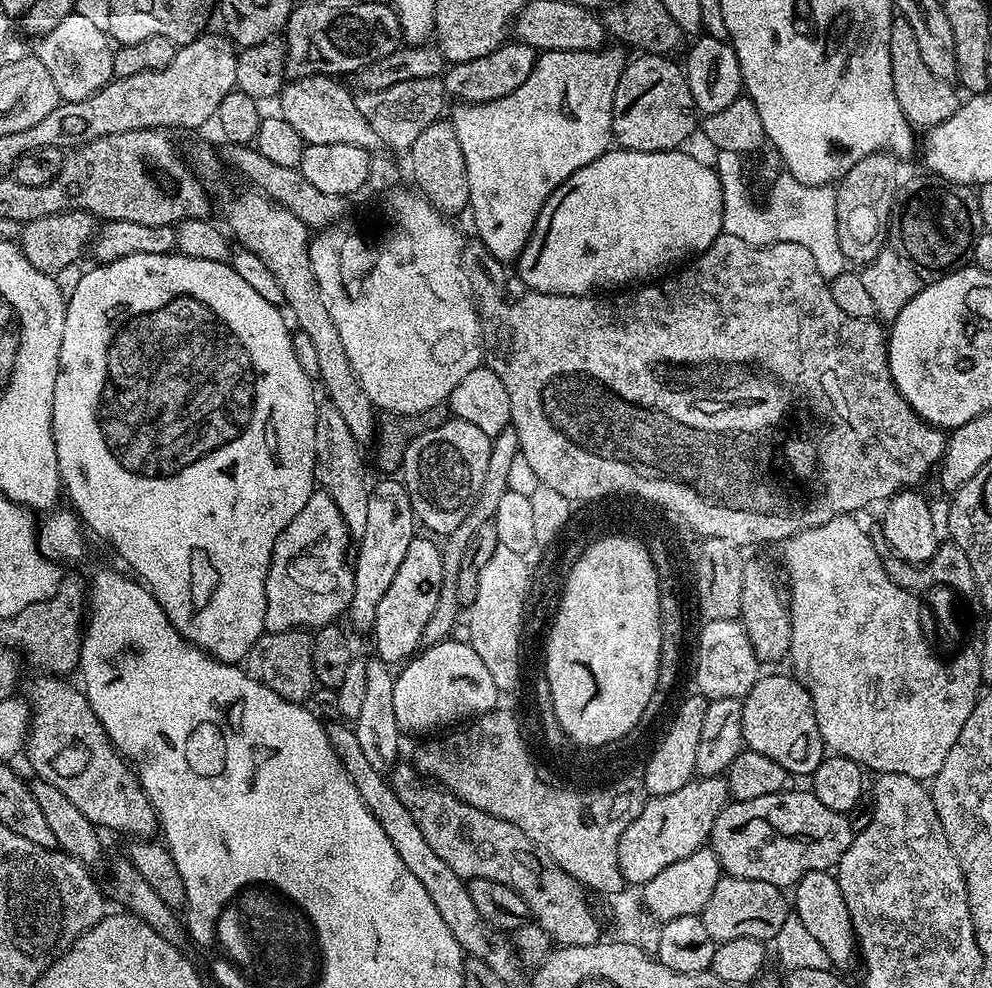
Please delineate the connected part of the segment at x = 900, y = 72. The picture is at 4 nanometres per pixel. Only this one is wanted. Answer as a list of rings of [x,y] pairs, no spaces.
[[[902,18],[893,19],[890,26],[890,74],[894,74],[894,98],[898,98],[898,106],[902,106],[902,114],[913,129],[927,130],[938,126],[960,109],[962,100],[961,97],[956,97],[957,89],[949,81],[936,77],[925,66],[922,62],[922,53],[918,51],[918,41],[914,38],[914,30],[910,30],[910,22],[906,22]]]

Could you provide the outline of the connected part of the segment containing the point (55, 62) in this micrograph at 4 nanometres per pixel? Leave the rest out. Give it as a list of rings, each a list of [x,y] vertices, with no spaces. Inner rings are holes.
[[[74,11],[66,18],[62,18],[62,22],[54,26],[54,30],[50,30],[35,42],[37,44],[34,55],[42,62],[42,66],[46,66],[46,70],[50,70],[50,78],[54,78],[54,86],[58,86],[61,101],[90,98],[90,94],[102,90],[102,86],[106,86],[114,78],[113,41],[107,32],[98,30],[94,22],[82,18],[80,12]]]

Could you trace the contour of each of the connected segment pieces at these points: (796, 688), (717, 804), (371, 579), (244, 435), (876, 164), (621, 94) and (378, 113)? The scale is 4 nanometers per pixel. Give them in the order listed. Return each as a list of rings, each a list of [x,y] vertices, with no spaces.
[[[761,675],[754,686],[742,698],[742,734],[747,751],[766,754],[766,758],[778,762],[778,766],[786,766],[793,777],[811,777],[814,770],[823,762],[826,749],[822,742],[822,734],[818,734],[818,718],[814,718],[814,702],[810,694],[796,679],[795,675],[767,676]]]
[[[723,775],[696,776],[686,786],[674,790],[674,794],[662,794],[645,799],[644,808],[626,826],[618,842],[618,866],[624,875],[625,885],[642,886],[654,878],[654,874],[682,862],[694,850],[705,847],[711,837],[714,818],[729,803],[728,781]]]
[[[380,478],[371,485],[368,493],[370,507],[366,509],[366,530],[358,537],[360,549],[354,552],[354,590],[352,601],[346,613],[358,627],[371,629],[374,618],[378,614],[378,602],[382,602],[382,594],[394,582],[394,574],[398,574],[398,566],[402,566],[402,558],[406,558],[406,550],[410,550],[410,542],[417,535],[417,521],[414,519],[412,503],[403,483],[396,478]]]
[[[130,254],[130,255],[129,255],[129,256],[127,256],[127,257],[126,257],[126,258],[118,258],[118,259],[117,259],[117,260],[115,260],[115,261],[114,261],[114,262],[110,262],[110,263],[109,263],[109,264],[102,264],[102,263],[97,263],[97,264],[96,264],[96,265],[95,265],[95,266],[92,266],[92,267],[96,267],[96,268],[92,268],[92,269],[90,269],[90,270],[89,270],[89,272],[88,272],[88,273],[86,273],[86,274],[85,274],[85,276],[84,276],[84,277],[82,277],[82,278],[81,278],[81,280],[80,280],[80,281],[78,281],[78,282],[77,282],[77,284],[76,284],[76,285],[74,285],[74,286],[73,286],[73,288],[72,288],[72,296],[71,296],[71,292],[70,292],[70,295],[69,295],[69,296],[68,296],[68,297],[67,297],[67,300],[66,300],[66,307],[65,307],[65,309],[64,309],[64,329],[63,329],[63,330],[62,330],[62,350],[61,350],[61,351],[60,351],[60,369],[59,369],[59,370],[58,370],[58,378],[57,378],[57,379],[56,379],[56,381],[55,381],[55,382],[54,382],[54,410],[53,410],[53,411],[52,411],[52,433],[53,433],[53,434],[54,434],[54,438],[55,438],[55,439],[56,439],[56,453],[57,453],[57,454],[58,454],[58,466],[59,466],[59,467],[60,467],[60,483],[61,483],[61,485],[62,485],[62,488],[63,488],[63,491],[64,491],[64,492],[65,492],[65,493],[66,493],[66,496],[69,496],[69,498],[70,498],[70,499],[72,499],[72,504],[73,504],[73,505],[72,505],[72,504],[71,504],[71,507],[72,507],[72,508],[73,508],[73,509],[74,509],[74,511],[75,511],[75,513],[76,513],[76,515],[77,515],[77,517],[79,517],[79,519],[80,519],[80,520],[81,520],[81,521],[83,521],[83,523],[84,523],[84,524],[85,524],[85,525],[87,525],[87,527],[88,527],[88,528],[89,528],[89,529],[91,529],[91,528],[90,528],[90,527],[92,527],[92,528],[93,528],[93,530],[94,530],[94,531],[96,531],[96,532],[97,532],[97,534],[98,534],[98,535],[100,535],[100,536],[101,536],[101,538],[102,538],[102,539],[104,539],[104,540],[105,540],[105,542],[106,542],[106,543],[108,543],[108,544],[109,544],[109,546],[110,546],[110,547],[112,547],[112,548],[113,548],[113,550],[114,550],[114,551],[116,551],[116,552],[117,552],[117,554],[118,554],[118,555],[120,555],[120,556],[121,556],[121,558],[122,558],[122,559],[124,559],[124,560],[125,560],[125,562],[126,562],[126,563],[128,563],[128,564],[129,564],[129,566],[130,566],[130,567],[132,567],[132,568],[133,568],[133,570],[132,570],[132,569],[131,569],[131,571],[132,571],[132,572],[133,572],[133,573],[135,573],[135,575],[136,575],[136,576],[137,576],[137,577],[139,577],[139,579],[140,579],[140,580],[141,580],[141,581],[143,581],[143,583],[144,583],[144,584],[145,584],[145,585],[146,585],[146,587],[147,587],[147,589],[148,589],[148,591],[149,591],[149,592],[151,592],[151,594],[152,594],[152,597],[153,597],[153,598],[154,598],[154,599],[156,599],[156,600],[157,600],[157,601],[158,601],[158,602],[159,602],[159,604],[160,604],[160,605],[161,605],[161,606],[162,606],[162,610],[163,610],[163,611],[164,611],[164,613],[165,613],[165,614],[166,614],[166,618],[170,618],[170,622],[171,622],[171,623],[172,623],[172,625],[174,625],[174,626],[175,626],[175,627],[176,627],[176,629],[177,629],[177,630],[178,630],[178,634],[179,634],[179,635],[180,635],[180,636],[183,636],[183,637],[184,637],[184,639],[186,639],[186,640],[188,640],[188,641],[189,641],[189,642],[190,642],[190,643],[192,643],[192,644],[193,644],[193,646],[194,646],[194,647],[195,647],[195,648],[200,648],[200,649],[202,649],[202,651],[204,651],[204,652],[206,652],[206,653],[208,653],[208,655],[209,655],[209,656],[213,656],[213,658],[214,658],[214,659],[215,659],[215,660],[218,660],[218,661],[220,661],[220,663],[222,663],[222,664],[234,664],[234,665],[239,665],[239,664],[240,664],[240,663],[241,663],[241,661],[243,661],[243,659],[244,659],[244,657],[245,657],[245,656],[247,656],[247,655],[248,655],[248,651],[249,651],[249,650],[250,650],[250,646],[251,646],[251,645],[252,645],[252,644],[253,644],[253,643],[254,643],[254,642],[255,642],[255,640],[256,640],[256,639],[258,639],[258,638],[259,638],[259,637],[260,637],[260,636],[262,636],[262,635],[264,635],[264,633],[265,633],[265,631],[264,631],[264,619],[265,619],[265,618],[266,618],[266,578],[267,578],[267,577],[268,577],[268,571],[269,571],[269,570],[270,570],[270,562],[271,562],[271,561],[272,561],[272,555],[273,555],[273,554],[274,554],[274,546],[275,546],[275,545],[276,545],[276,543],[277,543],[277,542],[278,542],[278,538],[279,538],[279,537],[280,537],[280,535],[281,535],[281,534],[282,534],[282,530],[286,530],[286,526],[290,526],[290,522],[291,522],[291,521],[292,521],[292,519],[293,519],[293,518],[294,518],[294,514],[298,514],[298,510],[302,510],[302,506],[306,506],[306,502],[307,502],[307,501],[308,501],[308,499],[309,499],[309,498],[311,498],[311,496],[312,496],[312,494],[313,494],[313,491],[314,491],[314,489],[315,489],[315,488],[316,488],[316,487],[317,487],[317,482],[316,482],[316,455],[315,455],[315,454],[314,454],[314,430],[315,430],[315,429],[316,429],[316,410],[317,410],[317,407],[318,407],[318,399],[317,399],[317,400],[316,400],[316,396],[315,396],[315,394],[314,394],[314,393],[312,393],[312,380],[311,380],[311,378],[310,378],[310,377],[308,377],[308,376],[307,376],[307,374],[306,374],[306,373],[304,373],[304,368],[303,368],[303,366],[302,366],[302,365],[300,365],[300,360],[299,360],[299,358],[298,358],[298,357],[296,357],[296,348],[295,348],[295,346],[294,346],[294,345],[292,345],[292,336],[291,336],[291,334],[290,334],[290,333],[288,333],[288,324],[289,324],[289,321],[288,321],[288,320],[287,320],[287,319],[286,319],[286,316],[285,316],[285,313],[284,313],[284,312],[283,312],[283,311],[281,311],[281,309],[280,309],[280,308],[279,308],[279,307],[277,307],[277,305],[275,305],[275,304],[271,304],[271,303],[270,303],[270,302],[269,302],[269,301],[266,301],[266,300],[265,300],[265,298],[262,298],[262,297],[261,297],[261,295],[259,295],[259,294],[258,294],[258,293],[257,293],[257,291],[255,291],[255,290],[254,290],[254,289],[253,289],[253,287],[251,287],[251,286],[250,286],[250,285],[249,285],[249,283],[247,283],[247,282],[246,282],[246,281],[245,281],[245,280],[243,280],[243,278],[242,278],[242,277],[241,277],[241,275],[239,275],[239,274],[236,274],[236,273],[235,273],[235,270],[234,270],[234,269],[232,269],[232,266],[231,266],[231,263],[228,263],[228,262],[206,262],[206,261],[205,261],[205,260],[203,260],[203,259],[202,259],[202,258],[190,258],[190,257],[189,257],[189,256],[181,256],[181,255],[179,255],[179,254]]]
[[[875,152],[858,162],[835,185],[838,214],[838,246],[842,246],[845,261],[856,266],[868,264],[885,247],[890,236],[892,206],[896,202],[897,157],[887,152]]]
[[[640,54],[637,57],[637,60],[629,59],[625,63],[622,78],[618,78],[618,86],[614,90],[612,139],[630,152],[671,152],[679,149],[683,145],[680,143],[698,128],[696,104],[692,101],[684,69],[679,63],[675,64],[675,59],[666,56]]]
[[[435,76],[434,78],[410,78],[410,82],[398,82],[395,86],[386,86],[385,89],[373,92],[361,91],[356,96],[356,105],[358,110],[362,110],[362,118],[366,118],[366,122],[370,122],[370,126],[378,134],[381,145],[385,149],[404,148],[408,150],[411,149],[414,138],[418,138],[418,134],[422,134],[426,126],[430,126],[445,115],[444,100],[446,101],[444,81],[440,76]]]

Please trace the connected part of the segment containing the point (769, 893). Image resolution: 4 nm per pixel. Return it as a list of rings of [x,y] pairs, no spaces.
[[[727,874],[721,875],[718,886],[714,886],[714,894],[710,894],[710,902],[698,914],[702,926],[706,926],[710,938],[714,938],[717,944],[730,942],[730,938],[754,938],[765,942],[775,941],[779,930],[782,928],[782,922],[786,921],[790,913],[790,904],[784,901],[785,893],[776,888],[770,882],[758,882],[750,878],[738,878]]]

